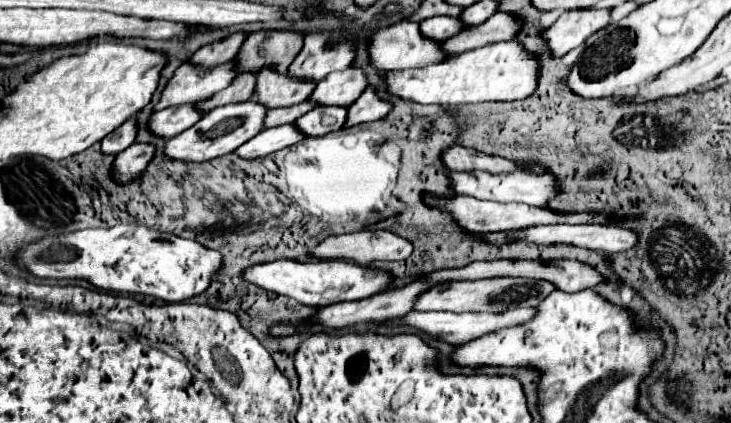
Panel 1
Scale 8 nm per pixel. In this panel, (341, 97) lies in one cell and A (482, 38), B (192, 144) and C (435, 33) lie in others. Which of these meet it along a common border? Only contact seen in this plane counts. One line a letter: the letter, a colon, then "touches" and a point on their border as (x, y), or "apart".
A: apart
B: apart
C: apart

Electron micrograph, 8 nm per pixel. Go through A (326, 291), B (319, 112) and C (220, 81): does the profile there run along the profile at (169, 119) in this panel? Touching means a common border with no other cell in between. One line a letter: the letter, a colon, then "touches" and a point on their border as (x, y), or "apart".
A: apart
B: apart
C: touches (175, 105)

